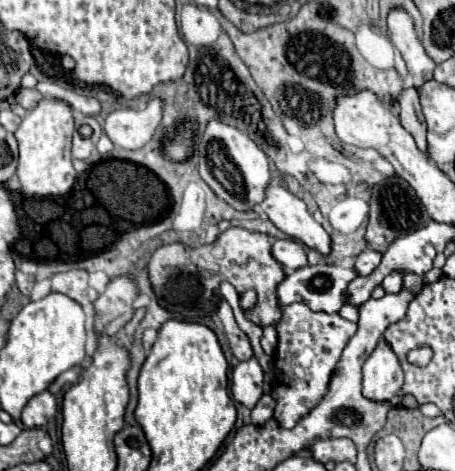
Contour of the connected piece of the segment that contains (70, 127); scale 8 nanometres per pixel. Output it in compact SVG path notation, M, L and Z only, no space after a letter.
M44 98L34 110L26 114L20 128L16 130L16 140L20 148L18 160L18 178L22 184L22 194L34 198L48 196L66 196L76 182L76 170L72 166L72 134L74 134L74 116L72 108L64 102Z

